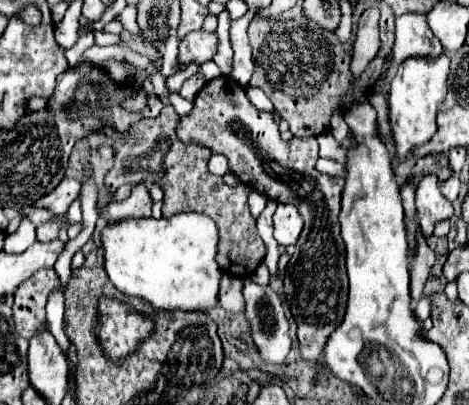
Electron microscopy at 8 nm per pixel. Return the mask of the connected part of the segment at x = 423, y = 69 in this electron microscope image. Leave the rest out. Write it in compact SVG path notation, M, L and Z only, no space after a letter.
M442 53L436 59L406 59L396 67L390 81L388 105L390 105L390 127L394 137L396 159L412 153L416 145L426 143L436 131L436 111L446 97L446 79L450 71L450 59Z

